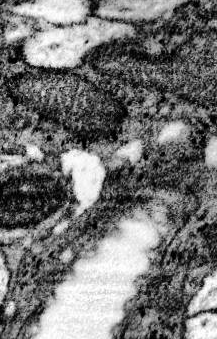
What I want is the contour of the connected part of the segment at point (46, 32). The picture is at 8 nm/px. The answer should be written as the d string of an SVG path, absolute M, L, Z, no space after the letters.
M89 17L85 23L79 25L67 25L67 27L51 27L51 29L39 29L33 37L27 37L23 41L23 59L31 67L47 69L47 71L69 71L75 67L81 67L83 63L89 61L91 51L113 43L115 39L119 41L135 41L143 29L133 23L123 23L123 21L107 21L101 17Z

